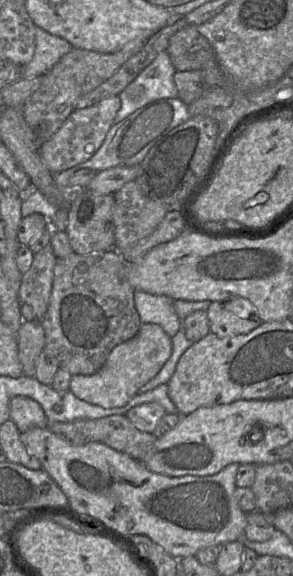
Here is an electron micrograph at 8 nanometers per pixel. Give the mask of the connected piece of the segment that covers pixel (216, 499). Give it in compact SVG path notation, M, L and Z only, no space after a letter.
M30 428L20 433L20 439L27 451L40 461L42 469L61 488L74 510L97 517L108 526L129 535L145 535L177 560L196 556L202 548L221 546L243 538L248 513L241 510L235 498L236 474L241 465L239 463L231 463L220 472L209 476L174 477L154 473L142 462L100 442L73 445L48 428Z

